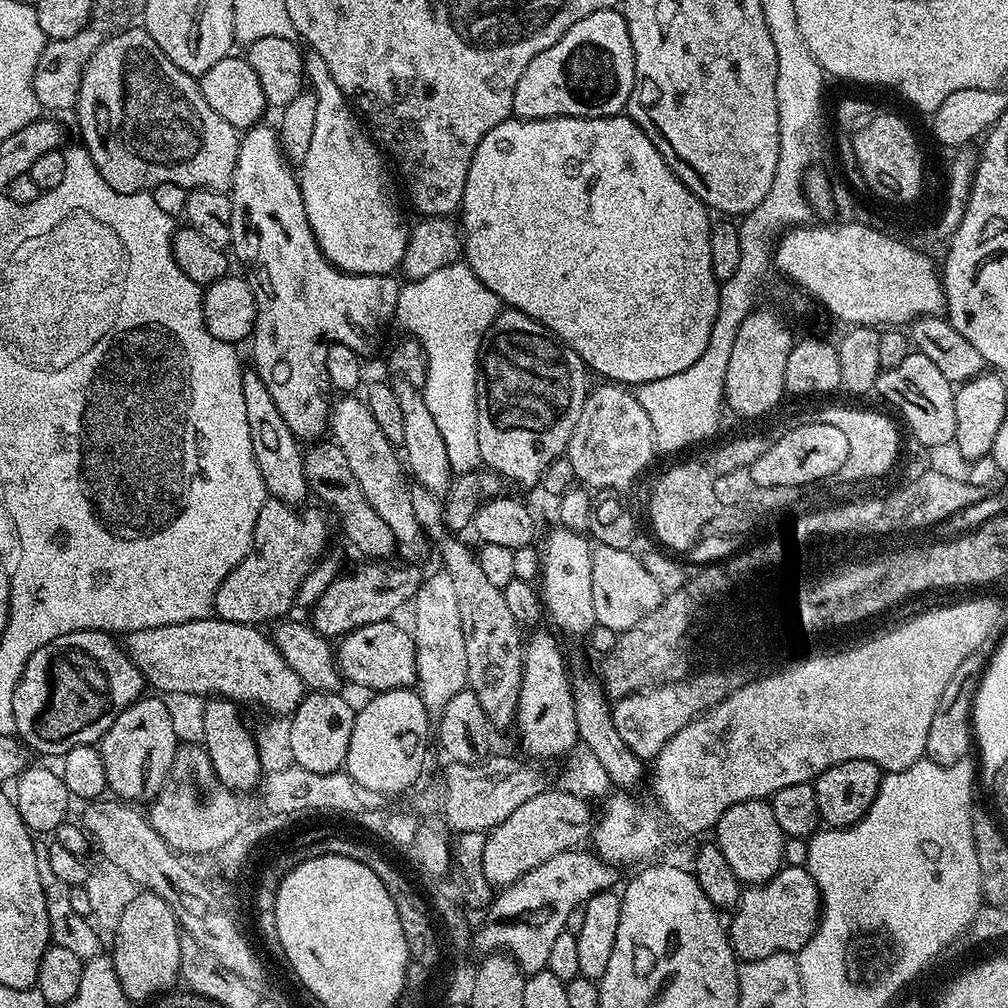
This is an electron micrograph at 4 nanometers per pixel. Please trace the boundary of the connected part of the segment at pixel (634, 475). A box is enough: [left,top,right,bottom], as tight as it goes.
[566,382,657,490]

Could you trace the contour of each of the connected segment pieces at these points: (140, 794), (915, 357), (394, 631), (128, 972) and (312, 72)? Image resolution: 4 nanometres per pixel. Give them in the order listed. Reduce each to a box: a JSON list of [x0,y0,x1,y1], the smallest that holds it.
[[98,694,178,806],[875,350,956,448],[334,619,416,693],[110,890,182,1002],[298,52,410,276]]

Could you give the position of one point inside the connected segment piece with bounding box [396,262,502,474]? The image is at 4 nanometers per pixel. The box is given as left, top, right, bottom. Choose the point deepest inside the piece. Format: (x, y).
(452, 299)

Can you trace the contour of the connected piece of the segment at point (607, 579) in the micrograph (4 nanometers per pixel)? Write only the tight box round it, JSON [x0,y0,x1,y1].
[592,544,662,634]

